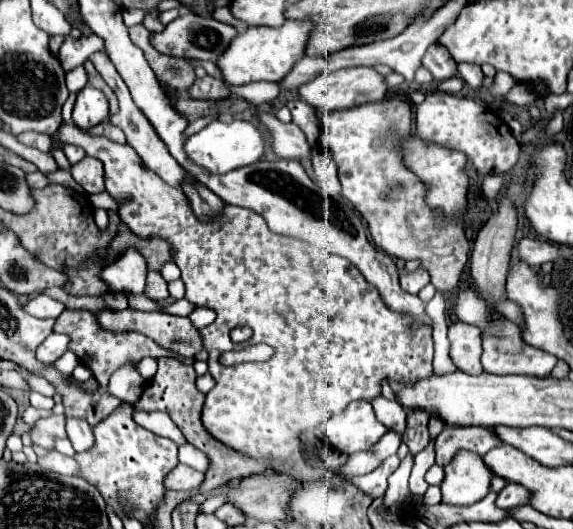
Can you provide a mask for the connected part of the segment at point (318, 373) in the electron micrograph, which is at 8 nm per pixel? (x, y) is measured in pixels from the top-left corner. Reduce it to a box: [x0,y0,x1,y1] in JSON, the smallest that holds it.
[55,124,433,482]

